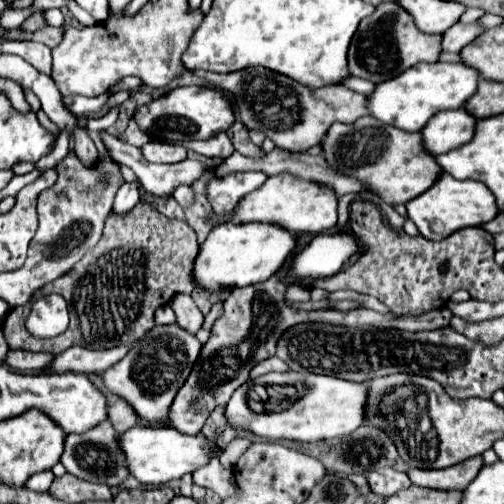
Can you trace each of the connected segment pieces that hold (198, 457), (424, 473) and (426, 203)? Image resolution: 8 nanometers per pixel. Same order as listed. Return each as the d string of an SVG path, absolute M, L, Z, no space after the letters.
M137 424L129 432L119 434L117 444L125 456L125 468L129 468L131 476L141 484L167 484L173 478L201 468L209 460L209 442L203 436L181 434L175 428L149 428Z
M483 456L477 458L469 458L453 468L443 468L443 470L419 470L413 468L409 470L409 478L413 484L417 486L425 486L425 488L437 488L437 490L463 490L469 480L473 480L477 476L477 472L483 466Z
M447 172L439 174L439 180L423 194L407 202L407 212L409 218L415 222L419 228L419 234L425 236L427 240L443 240L445 236L467 228L467 226L481 226L497 214L497 204L493 192L477 180L457 180Z

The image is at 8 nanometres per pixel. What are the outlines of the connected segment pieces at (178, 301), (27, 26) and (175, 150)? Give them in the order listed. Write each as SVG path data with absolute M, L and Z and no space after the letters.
M189 294L175 296L171 300L171 308L173 308L175 316L177 316L177 326L181 326L183 330L195 334L201 328L203 314L199 312L199 308L195 306L195 302L193 302L193 298Z
M33 12L19 28L25 30L25 32L37 32L41 28L47 26L47 20L45 20L45 12Z
M147 142L141 148L143 156L149 156L149 162L155 164L175 164L185 160L187 150L183 146L175 146L175 144L167 144L167 142Z

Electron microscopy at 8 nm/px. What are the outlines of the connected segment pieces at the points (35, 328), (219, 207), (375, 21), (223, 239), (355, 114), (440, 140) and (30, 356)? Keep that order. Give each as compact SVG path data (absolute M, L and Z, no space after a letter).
M44 295L32 304L25 326L28 332L37 338L53 338L69 328L69 309L63 296Z
M233 172L229 176L213 176L207 180L207 198L215 212L229 212L235 204L267 180L263 172Z
M395 2L379 4L377 12L361 20L347 54L351 76L371 80L375 84L391 80L419 62L437 62L441 54L441 36L423 34L415 28L413 18Z
M275 224L215 226L207 240L199 246L199 254L193 264L193 284L207 292L219 292L223 288L245 288L249 284L265 282L281 268L293 250L295 238Z
M245 68L241 72L229 72L229 74L197 70L195 76L205 78L211 86L231 96L233 106L237 108L245 128L263 132L279 148L289 152L303 152L319 144L323 134L329 130L333 122L353 124L357 118L369 114L365 108L363 94L351 92L341 84L331 84L315 90L305 88L303 84L289 80L289 76L281 76L279 72L269 72L269 68Z
M465 108L437 112L437 116L433 116L433 120L429 120L429 124L425 124L421 130L423 150L431 156L437 156L469 142L475 130L475 122L477 120L467 114Z
M11 350L7 356L7 364L15 370L21 372L41 372L49 366L49 362L53 362L53 354L35 354L35 352L25 352L25 350Z

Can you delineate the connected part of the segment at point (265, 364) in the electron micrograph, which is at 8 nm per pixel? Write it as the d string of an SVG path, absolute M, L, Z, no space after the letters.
M273 356L273 358L267 358L267 360L263 360L261 364L255 364L255 366L253 366L251 378L257 378L257 376L267 374L267 372L285 372L285 370L289 370L289 366L287 366L283 360L279 360L277 356Z

